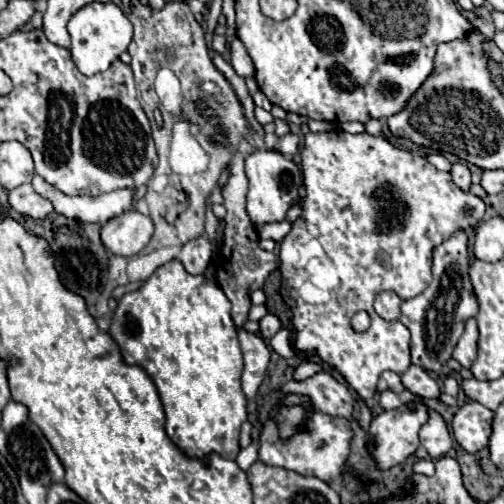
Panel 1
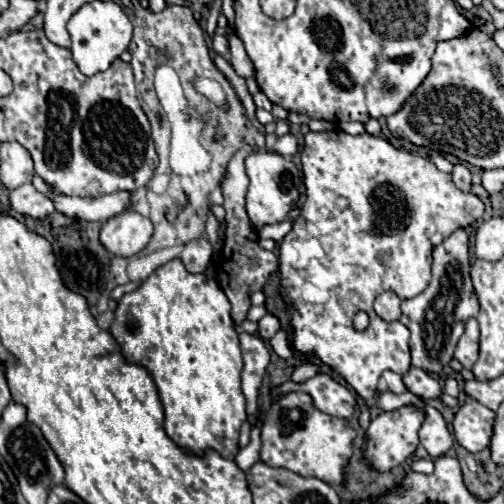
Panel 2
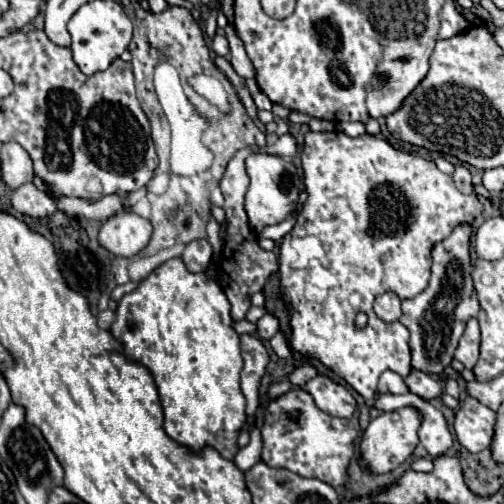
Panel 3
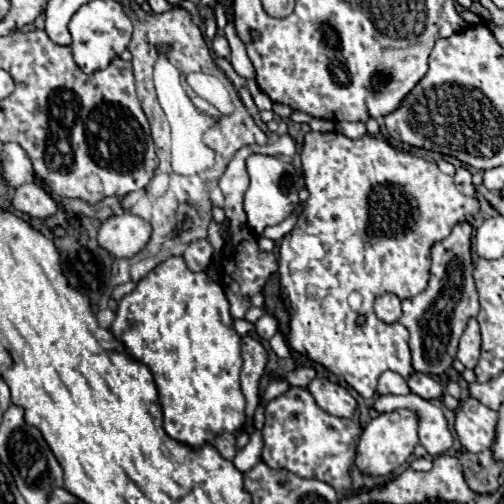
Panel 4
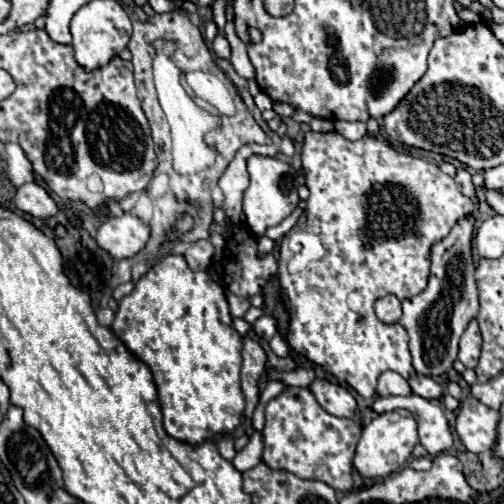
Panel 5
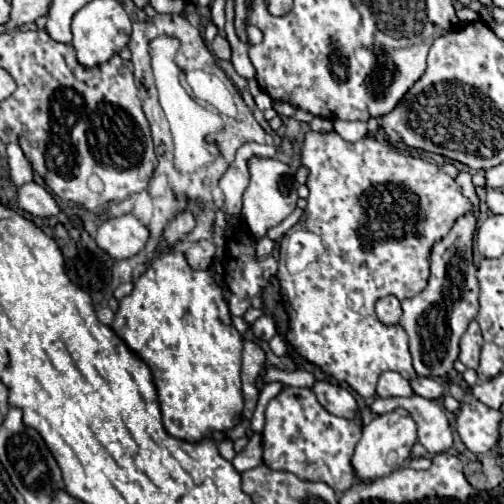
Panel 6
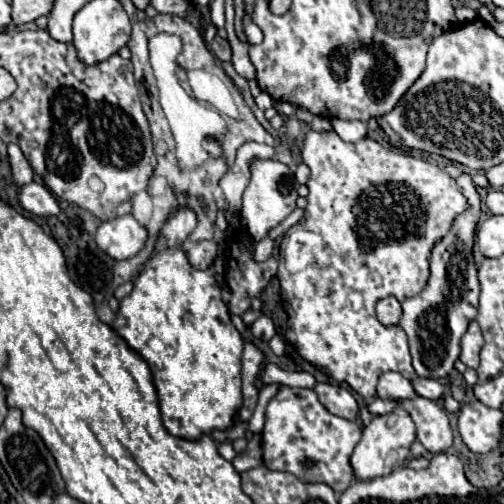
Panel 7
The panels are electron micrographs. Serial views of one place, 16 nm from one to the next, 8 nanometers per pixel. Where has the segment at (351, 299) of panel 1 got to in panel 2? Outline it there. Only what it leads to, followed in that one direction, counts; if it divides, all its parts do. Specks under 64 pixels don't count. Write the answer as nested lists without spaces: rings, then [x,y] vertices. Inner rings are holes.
[[[308,132],[302,150],[302,172],[306,202],[294,228],[280,244],[282,296],[292,310],[292,348],[312,354],[340,374],[362,398],[376,396],[376,384],[384,370],[400,376],[410,364],[400,362],[400,344],[406,344],[400,322],[384,322],[376,316],[372,302],[378,294],[394,290],[400,296],[400,276],[406,290],[424,290],[430,282],[432,248],[448,238],[458,226],[472,226],[484,212],[474,194],[460,192],[450,174],[440,172],[430,160],[394,148],[388,140],[370,134],[348,136],[346,132]],[[356,312],[366,312],[370,324],[358,332],[352,324]]]

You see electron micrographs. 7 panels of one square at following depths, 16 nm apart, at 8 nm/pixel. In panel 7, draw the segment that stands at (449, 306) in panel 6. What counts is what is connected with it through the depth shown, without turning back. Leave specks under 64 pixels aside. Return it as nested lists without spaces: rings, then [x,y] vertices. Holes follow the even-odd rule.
[[[468,174],[460,176],[458,186],[462,194],[468,198],[468,208],[460,216],[456,216],[448,234],[440,240],[440,244],[432,250],[430,258],[430,278],[426,288],[416,296],[402,302],[402,320],[400,328],[408,336],[408,346],[412,354],[412,366],[422,378],[444,378],[454,370],[454,362],[460,358],[460,338],[466,332],[468,324],[474,320],[478,312],[478,270],[474,264],[474,232],[480,222],[480,194]]]

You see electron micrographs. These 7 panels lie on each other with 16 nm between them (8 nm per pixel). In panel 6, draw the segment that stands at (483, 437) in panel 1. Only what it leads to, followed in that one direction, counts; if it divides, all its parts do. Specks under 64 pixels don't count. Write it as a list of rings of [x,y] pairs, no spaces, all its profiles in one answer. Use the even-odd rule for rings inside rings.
[[[468,398],[458,410],[458,434],[470,452],[490,452],[500,440],[500,410]]]

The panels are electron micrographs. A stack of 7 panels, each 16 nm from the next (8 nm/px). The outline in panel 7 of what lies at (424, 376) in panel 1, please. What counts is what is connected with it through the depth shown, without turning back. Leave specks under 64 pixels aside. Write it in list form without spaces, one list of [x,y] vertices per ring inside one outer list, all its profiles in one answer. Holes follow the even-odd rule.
[[[414,378],[412,380],[414,384],[414,390],[418,396],[422,398],[428,398],[428,400],[442,400],[444,396],[444,384],[438,382],[438,380],[424,380],[424,378]]]

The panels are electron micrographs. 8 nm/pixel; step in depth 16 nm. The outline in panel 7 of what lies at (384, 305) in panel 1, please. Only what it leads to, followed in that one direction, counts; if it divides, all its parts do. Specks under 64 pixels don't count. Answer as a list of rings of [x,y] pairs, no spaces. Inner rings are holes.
[[[392,296],[388,298],[382,298],[378,304],[376,304],[376,316],[378,320],[384,324],[384,326],[396,326],[400,322],[400,316],[402,316],[402,308],[400,308],[400,302]]]

